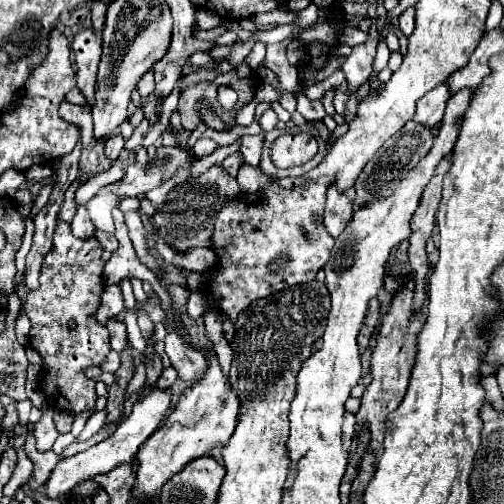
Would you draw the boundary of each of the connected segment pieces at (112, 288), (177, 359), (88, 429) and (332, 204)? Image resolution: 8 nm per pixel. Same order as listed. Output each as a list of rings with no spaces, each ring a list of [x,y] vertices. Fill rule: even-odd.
[[[107,285],[103,291],[103,299],[101,299],[101,307],[97,309],[97,321],[101,325],[105,325],[109,321],[109,317],[121,315],[125,309],[123,305],[123,295],[119,285]]]
[[[169,333],[165,337],[165,353],[171,359],[171,365],[177,369],[179,379],[187,385],[199,381],[199,377],[207,373],[207,359],[199,351],[185,345],[177,333]]]
[[[99,411],[97,415],[93,415],[93,417],[87,421],[81,435],[79,435],[79,441],[85,441],[85,439],[93,437],[93,435],[101,429],[101,425],[103,425],[103,421],[105,421],[105,413],[107,413],[107,411]]]
[[[331,185],[331,189],[327,189],[327,205],[323,213],[325,215],[323,225],[331,237],[339,237],[339,233],[343,233],[347,221],[351,219],[351,211],[353,211],[351,199],[339,193],[335,185]]]

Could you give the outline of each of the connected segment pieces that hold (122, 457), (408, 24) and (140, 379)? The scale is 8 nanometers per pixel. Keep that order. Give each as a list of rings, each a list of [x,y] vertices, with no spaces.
[[[153,387],[149,395],[145,395],[143,399],[139,399],[135,405],[133,405],[133,411],[127,419],[123,419],[123,423],[115,429],[113,435],[109,435],[105,441],[93,445],[91,449],[83,451],[83,453],[77,453],[73,457],[67,457],[67,459],[61,459],[57,463],[57,467],[51,471],[51,477],[47,479],[47,485],[45,485],[45,495],[49,499],[59,499],[59,497],[65,497],[69,489],[75,487],[75,477],[87,477],[87,479],[93,479],[95,475],[99,473],[109,473],[111,469],[115,469],[117,465],[121,463],[131,463],[135,461],[135,453],[139,449],[139,445],[143,445],[143,441],[147,441],[147,437],[151,437],[151,433],[155,433],[155,429],[159,429],[161,421],[165,419],[167,411],[169,411],[169,405],[171,405],[171,391],[169,389],[159,389],[159,387]]]
[[[409,7],[407,11],[403,11],[403,13],[399,15],[399,27],[401,27],[401,31],[403,31],[405,35],[411,35],[411,33],[413,33],[413,25],[415,25],[415,9]]]
[[[141,363],[141,365],[137,367],[137,371],[135,371],[135,375],[133,375],[131,383],[129,383],[129,389],[127,389],[127,395],[125,395],[125,397],[129,397],[131,393],[135,393],[143,383],[145,383],[145,363]]]

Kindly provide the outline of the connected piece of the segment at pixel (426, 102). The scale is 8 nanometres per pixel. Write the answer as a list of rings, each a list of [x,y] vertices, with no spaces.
[[[439,85],[435,87],[431,93],[427,93],[425,97],[419,99],[417,103],[417,111],[415,111],[415,121],[427,127],[435,127],[441,119],[443,119],[443,111],[445,111],[445,103],[449,99],[449,91],[447,85]]]

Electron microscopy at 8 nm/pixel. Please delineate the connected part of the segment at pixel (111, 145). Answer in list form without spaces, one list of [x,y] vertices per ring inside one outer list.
[[[121,135],[109,137],[107,143],[105,143],[105,157],[107,157],[109,161],[115,161],[115,159],[119,157],[119,153],[123,151],[123,145],[125,145],[125,141],[123,141]]]

